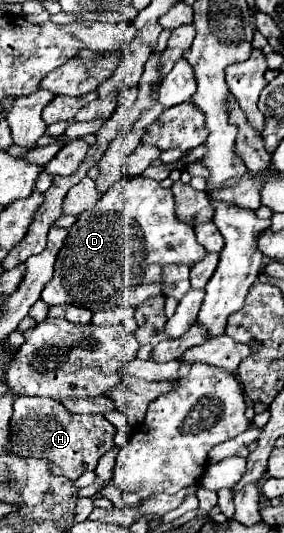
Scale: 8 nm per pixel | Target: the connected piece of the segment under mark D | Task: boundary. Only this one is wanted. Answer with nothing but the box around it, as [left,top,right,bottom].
[41,175,223,311]

